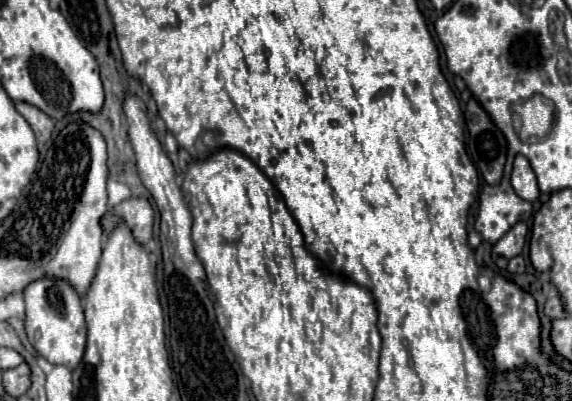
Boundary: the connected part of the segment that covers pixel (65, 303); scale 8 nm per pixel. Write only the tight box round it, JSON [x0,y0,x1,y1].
[26,279,86,367]

